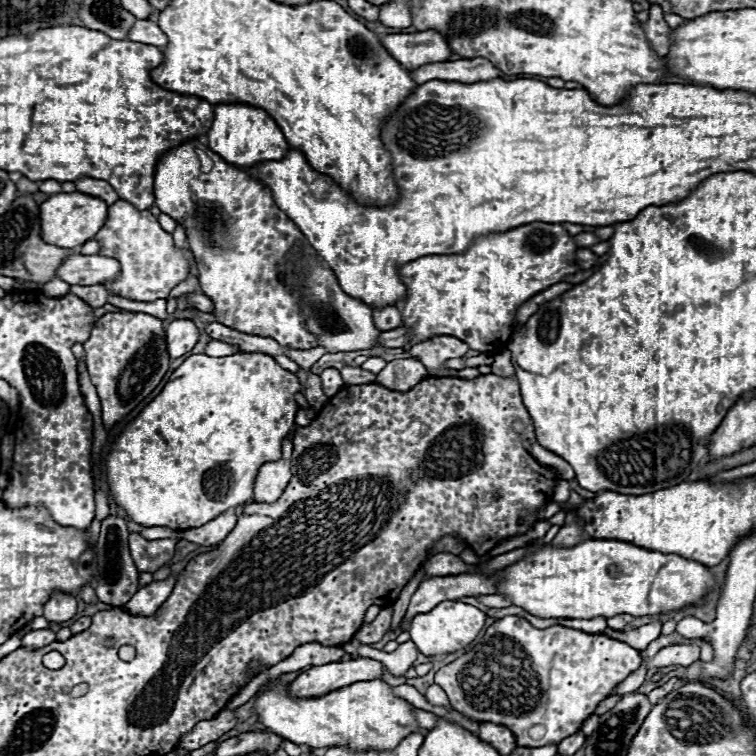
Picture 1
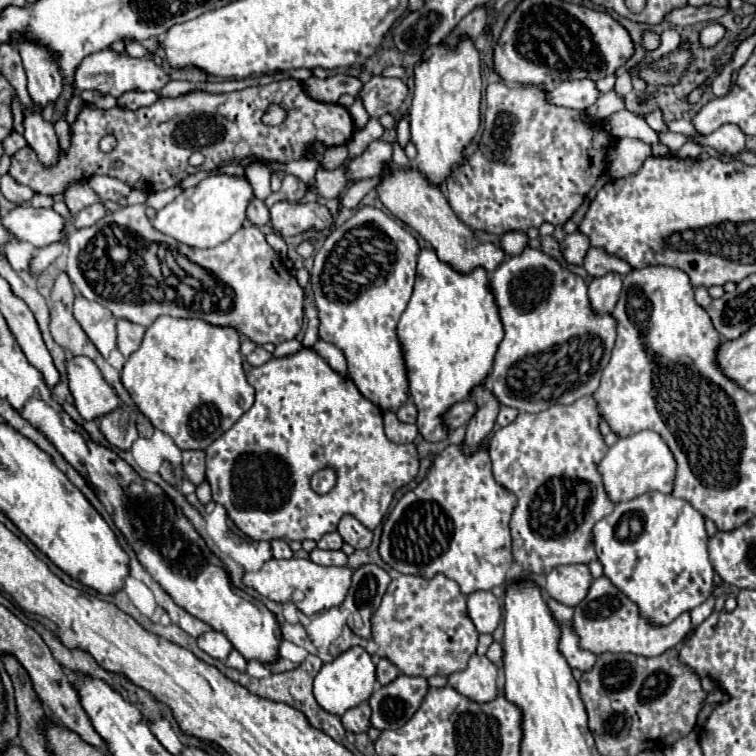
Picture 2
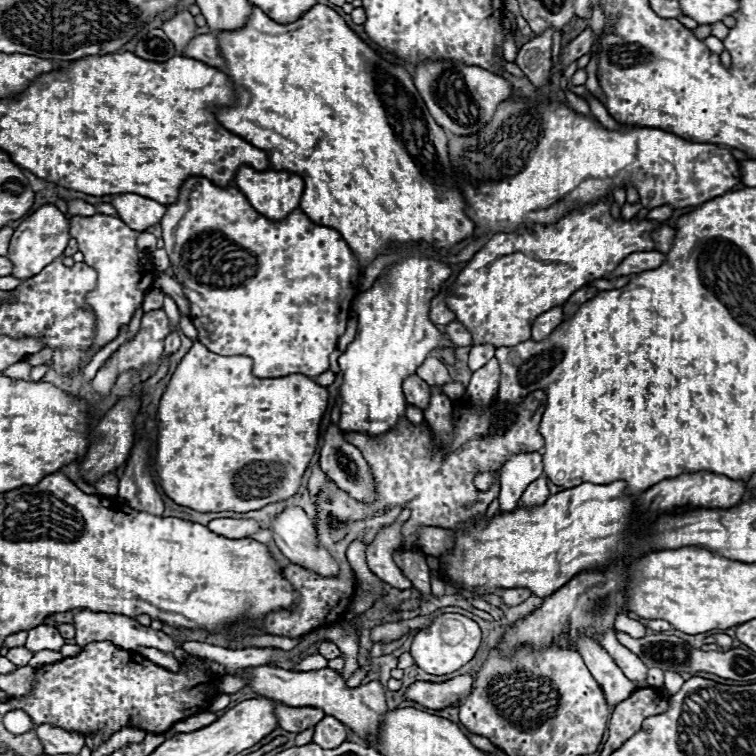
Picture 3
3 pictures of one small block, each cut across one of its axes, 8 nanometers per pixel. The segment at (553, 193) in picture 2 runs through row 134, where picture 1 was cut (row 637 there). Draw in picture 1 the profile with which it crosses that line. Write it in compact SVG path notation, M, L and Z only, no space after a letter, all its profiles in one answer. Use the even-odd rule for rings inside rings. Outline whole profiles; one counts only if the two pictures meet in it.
M504 616L496 620L486 634L482 636L480 644L472 646L454 662L442 666L436 676L434 684L442 686L450 698L450 704L458 712L466 712L470 718L478 722L494 722L508 726L518 746L544 746L550 742L560 742L574 732L580 730L582 722L594 712L594 708L608 698L608 694L632 672L636 672L642 664L642 656L638 650L628 646L626 642L608 638L604 634L586 634L582 630L566 628L566 626L548 626L536 628L526 618L518 616ZM534 726L544 726L544 736L534 740L530 730Z

